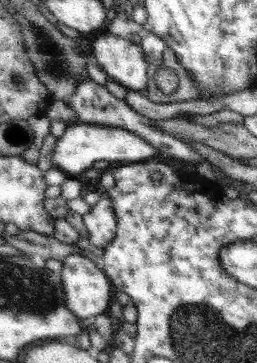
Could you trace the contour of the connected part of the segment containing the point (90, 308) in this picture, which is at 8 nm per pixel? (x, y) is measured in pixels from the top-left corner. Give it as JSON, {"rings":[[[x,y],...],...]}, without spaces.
{"rings":[[[81,253],[68,255],[63,261],[61,279],[68,310],[82,320],[92,320],[107,309],[111,283],[93,261]]]}

